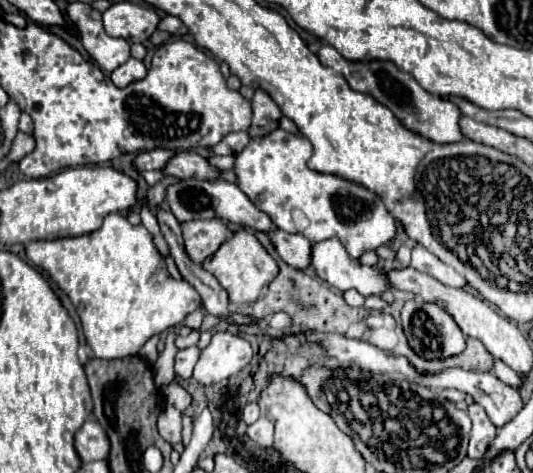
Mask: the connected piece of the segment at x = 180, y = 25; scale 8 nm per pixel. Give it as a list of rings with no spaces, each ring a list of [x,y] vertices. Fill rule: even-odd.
[[[166,16],[166,18],[162,18],[162,22],[160,22],[160,26],[158,26],[160,30],[166,30],[166,32],[170,32],[172,36],[184,36],[184,34],[188,34],[188,28],[184,26],[184,22],[180,20],[180,18],[176,18],[176,16]]]

